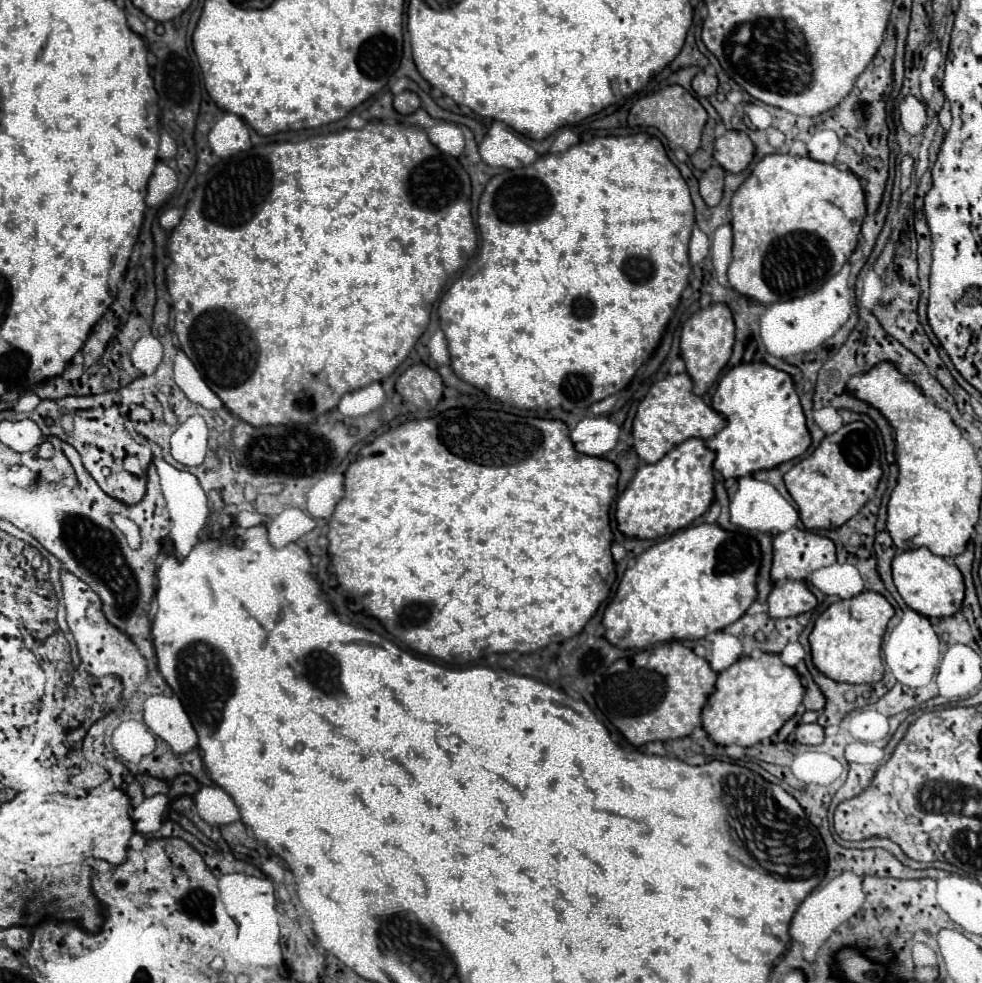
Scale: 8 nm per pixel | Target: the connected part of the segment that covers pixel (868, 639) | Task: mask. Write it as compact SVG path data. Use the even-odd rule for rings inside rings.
M863 591L851 599L829 605L815 621L809 635L813 665L837 683L877 683L883 679L881 641L889 619L893 617L891 603L875 593Z

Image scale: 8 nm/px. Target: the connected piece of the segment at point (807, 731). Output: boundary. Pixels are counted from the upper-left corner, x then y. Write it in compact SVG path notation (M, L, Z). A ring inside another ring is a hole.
M799 723L797 729L795 729L795 741L797 743L803 743L803 745L819 745L823 739L825 739L823 727L817 725L817 723L811 723L811 725Z

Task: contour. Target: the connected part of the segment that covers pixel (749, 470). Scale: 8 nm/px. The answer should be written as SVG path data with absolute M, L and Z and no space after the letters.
M765 363L733 367L719 381L711 407L727 421L727 425L707 441L707 447L715 453L713 467L723 479L739 479L773 469L785 461L801 457L811 445L811 435L805 427L805 415L793 379Z

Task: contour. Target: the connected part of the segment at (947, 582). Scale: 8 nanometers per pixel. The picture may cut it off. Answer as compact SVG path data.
M925 547L897 553L891 561L891 571L893 571L893 581L899 595L903 597L907 607L911 607L917 613L923 613L927 617L939 617L939 619L951 617L963 603L965 585L957 565L949 563L945 557L933 555Z

